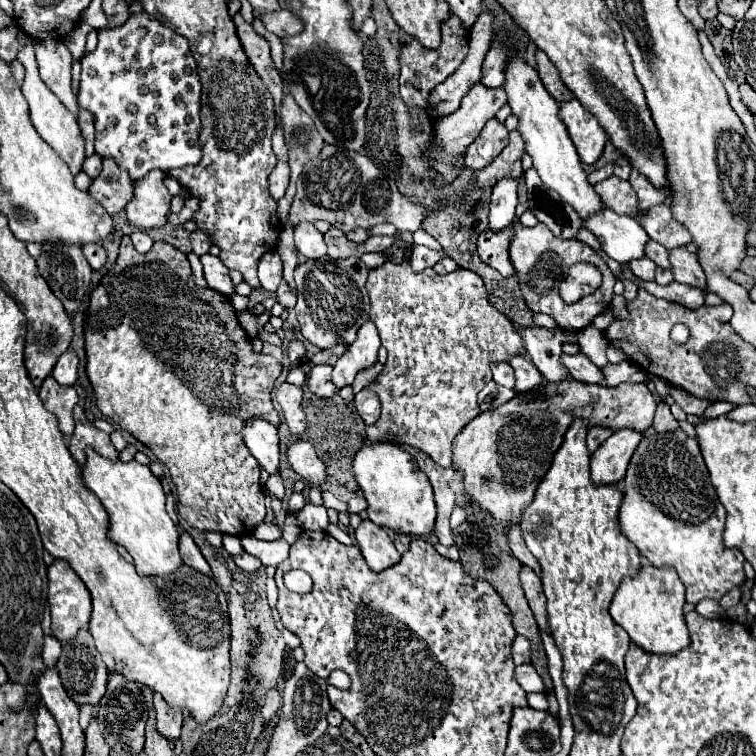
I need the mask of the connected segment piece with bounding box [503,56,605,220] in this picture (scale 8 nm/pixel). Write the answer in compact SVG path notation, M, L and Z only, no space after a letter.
M513 58L513 62L509 62L507 72L505 72L505 82L503 88L507 92L507 102L513 110L513 114L517 114L519 118L519 132L525 140L525 152L533 158L533 168L539 172L543 184L551 190L555 190L569 206L573 206L573 210L577 210L577 214L585 220L591 218L593 214L599 214L601 210L605 210L601 196L595 192L595 188L587 182L587 174L581 166L579 154L567 134L565 124L559 118L559 104L555 102L555 98L545 90L539 74L521 58Z

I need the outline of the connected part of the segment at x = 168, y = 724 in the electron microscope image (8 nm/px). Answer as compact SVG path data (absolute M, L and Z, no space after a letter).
M161 694L153 696L153 704L155 704L155 712L157 712L157 730L165 738L169 738L169 740L179 738L179 734L181 734L181 722L183 722L181 712L179 710L171 710L165 704L165 700L163 700Z

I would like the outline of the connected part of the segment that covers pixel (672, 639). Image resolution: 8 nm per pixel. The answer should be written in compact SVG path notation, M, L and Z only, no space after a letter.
M643 566L635 578L625 578L615 592L609 606L609 614L615 624L627 630L631 642L641 646L649 654L677 654L689 642L689 632L685 626L685 586L671 568Z

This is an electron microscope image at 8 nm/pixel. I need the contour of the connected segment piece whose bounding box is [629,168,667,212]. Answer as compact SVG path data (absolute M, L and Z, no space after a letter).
M635 168L631 170L629 182L639 196L639 210L643 210L643 212L647 212L651 206L663 204L667 200L667 190L665 188L653 188L653 184Z

